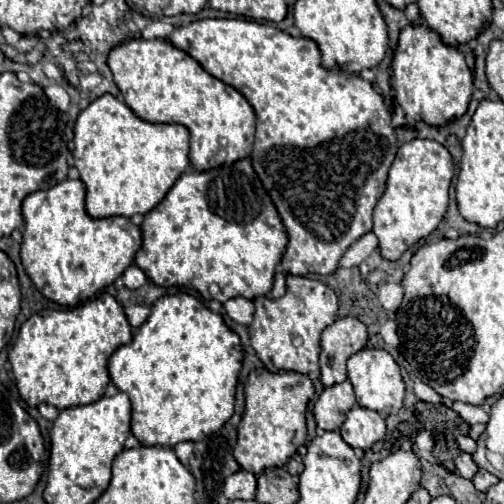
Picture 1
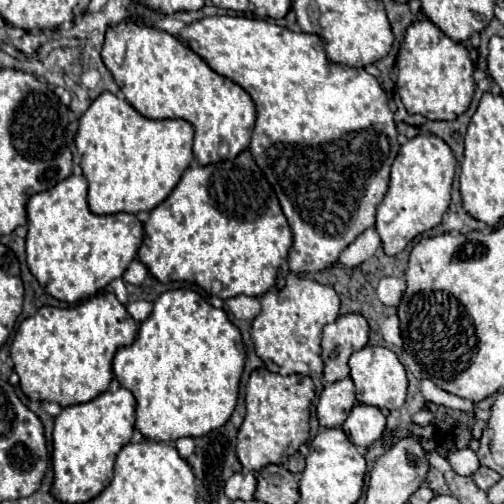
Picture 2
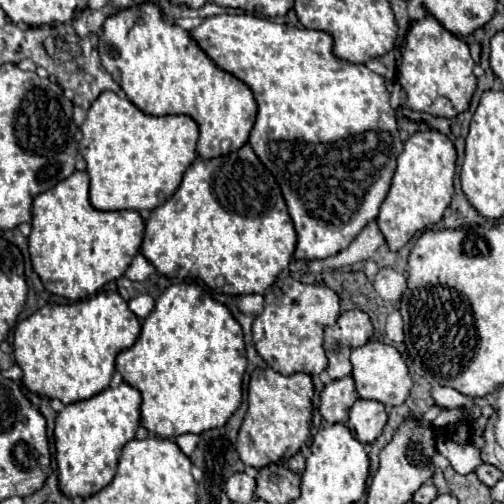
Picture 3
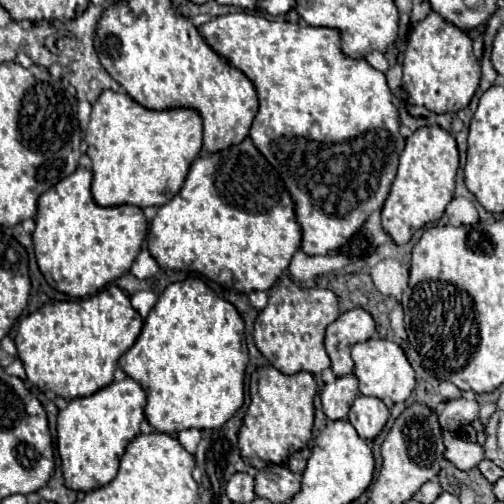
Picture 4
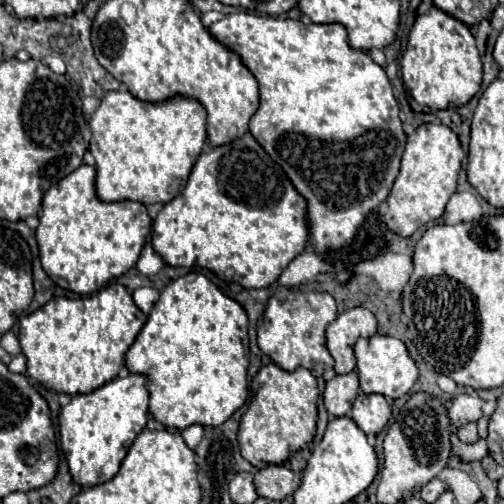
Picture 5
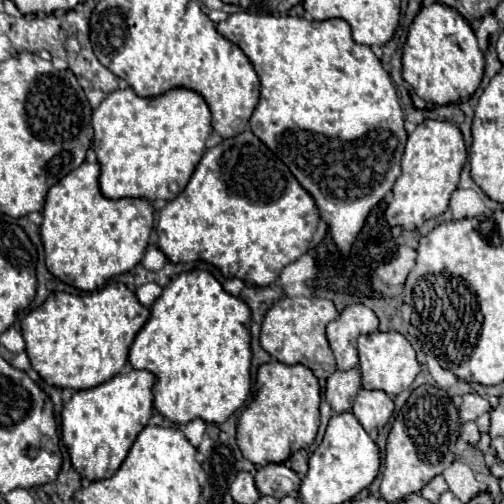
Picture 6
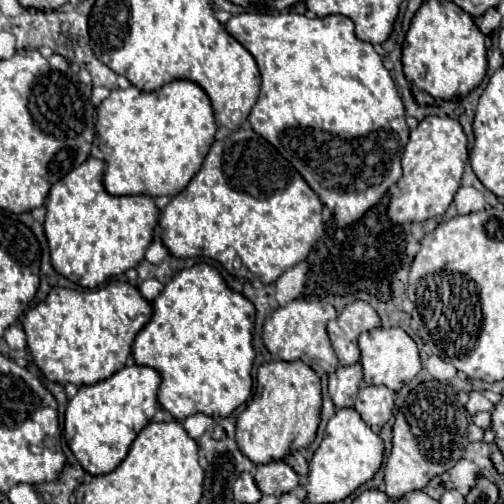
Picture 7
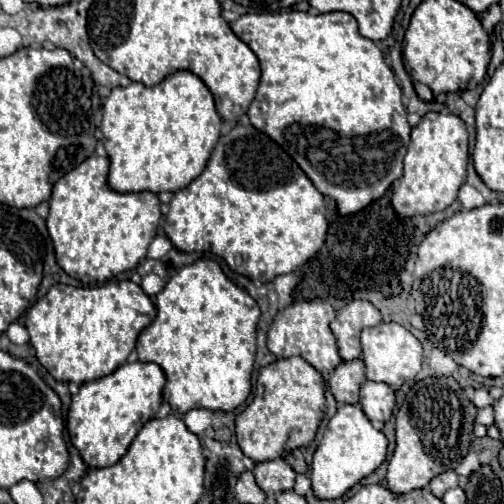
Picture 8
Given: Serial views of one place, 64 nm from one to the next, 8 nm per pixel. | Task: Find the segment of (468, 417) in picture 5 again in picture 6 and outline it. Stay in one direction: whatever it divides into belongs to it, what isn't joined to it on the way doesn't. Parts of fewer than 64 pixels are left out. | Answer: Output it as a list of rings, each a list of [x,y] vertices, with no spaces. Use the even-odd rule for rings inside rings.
[[[470,392],[470,394],[464,394],[462,398],[462,404],[458,408],[460,412],[460,422],[470,422],[470,420],[476,420],[480,414],[484,412],[490,412],[490,404],[486,398],[482,398],[480,394],[476,392]]]

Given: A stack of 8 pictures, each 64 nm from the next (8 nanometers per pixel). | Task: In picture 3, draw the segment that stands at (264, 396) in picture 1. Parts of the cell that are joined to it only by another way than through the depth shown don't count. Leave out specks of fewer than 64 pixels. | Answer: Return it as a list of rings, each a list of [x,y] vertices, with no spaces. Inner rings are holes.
[[[256,368],[248,386],[248,412],[238,432],[238,454],[246,466],[264,468],[268,464],[288,462],[310,438],[312,424],[312,378],[304,372],[282,376],[272,368]]]

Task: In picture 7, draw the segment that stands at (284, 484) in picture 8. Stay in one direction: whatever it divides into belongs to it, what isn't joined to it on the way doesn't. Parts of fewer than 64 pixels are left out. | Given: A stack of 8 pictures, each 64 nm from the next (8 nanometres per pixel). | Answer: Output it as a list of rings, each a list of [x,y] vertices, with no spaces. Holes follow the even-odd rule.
[[[282,460],[258,466],[254,480],[262,490],[262,494],[272,494],[272,496],[282,496],[286,492],[292,492],[300,482],[298,474]]]

